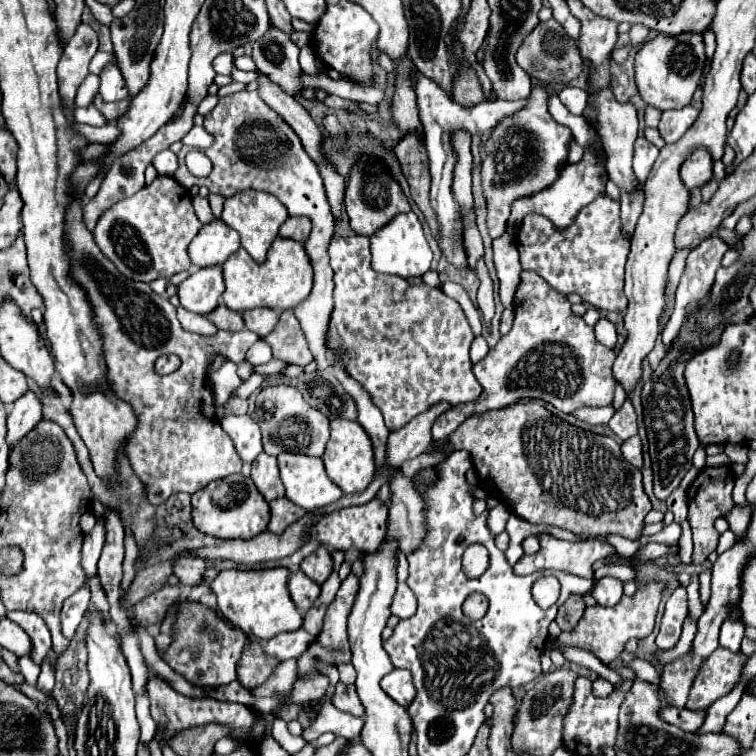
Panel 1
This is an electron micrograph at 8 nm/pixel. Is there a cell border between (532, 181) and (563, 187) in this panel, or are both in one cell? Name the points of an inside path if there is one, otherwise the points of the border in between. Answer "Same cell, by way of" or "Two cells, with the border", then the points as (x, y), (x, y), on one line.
Two cells, with the border (506, 232), (513, 203), (524, 198), (531, 198), (533, 195), (547, 190), (547, 187), (551, 187), (557, 181), (564, 164), (566, 164)

